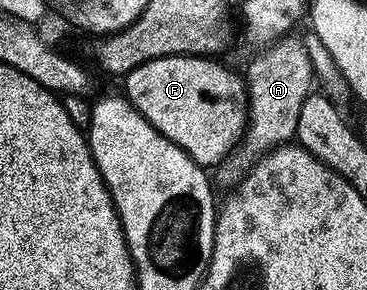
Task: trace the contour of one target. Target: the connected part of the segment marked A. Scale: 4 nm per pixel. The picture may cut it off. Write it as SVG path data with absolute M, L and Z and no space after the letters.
M285 36L265 46L248 66L246 85L248 87L248 123L239 146L215 167L214 178L217 183L235 187L236 183L248 173L254 163L264 157L269 150L291 143L298 128L298 112L302 104L314 90L312 61L307 45L293 36Z

